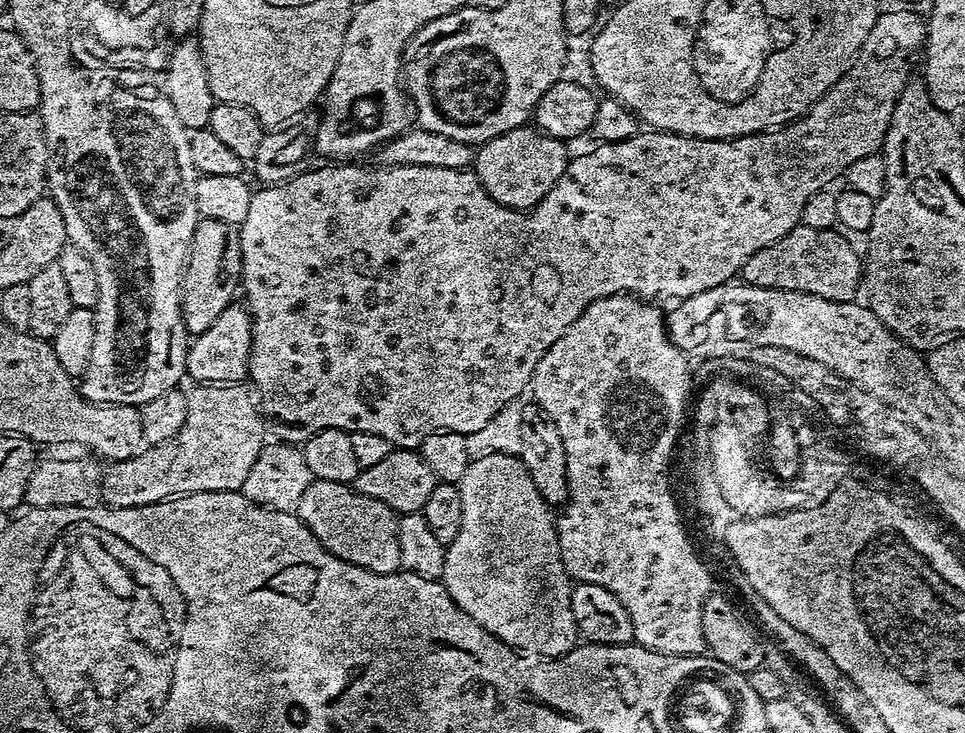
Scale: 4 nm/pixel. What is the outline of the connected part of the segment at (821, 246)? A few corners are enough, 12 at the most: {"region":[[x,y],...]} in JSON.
{"region":[[801,227],[749,261],[748,284],[857,299],[847,235]]}

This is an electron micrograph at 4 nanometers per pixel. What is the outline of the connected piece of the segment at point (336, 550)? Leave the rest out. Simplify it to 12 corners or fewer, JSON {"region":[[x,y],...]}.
{"region":[[344,486],[306,523],[327,552],[379,576],[404,564],[397,513]]}

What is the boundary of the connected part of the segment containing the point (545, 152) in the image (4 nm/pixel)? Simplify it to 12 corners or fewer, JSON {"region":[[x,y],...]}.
{"region":[[532,126],[483,145],[474,168],[502,206],[531,210],[570,163]]}

